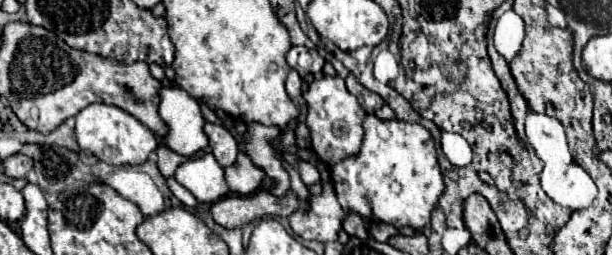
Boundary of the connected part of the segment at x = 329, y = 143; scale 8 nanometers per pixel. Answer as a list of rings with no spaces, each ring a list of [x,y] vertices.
[[[324,76],[314,80],[304,92],[304,100],[308,102],[308,118],[306,124],[310,128],[311,147],[326,164],[338,164],[342,158],[358,154],[364,138],[362,122],[366,118],[364,108],[358,104],[356,96],[346,90],[346,84],[340,76]]]

